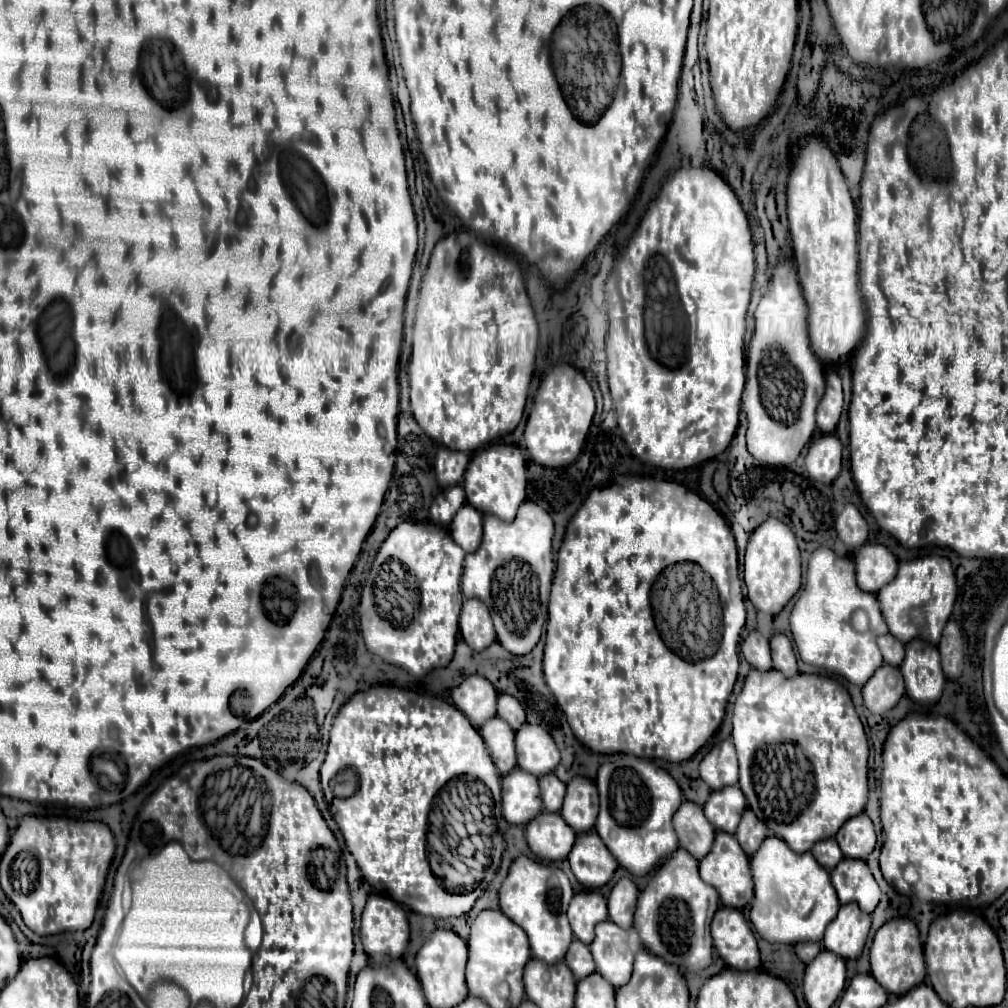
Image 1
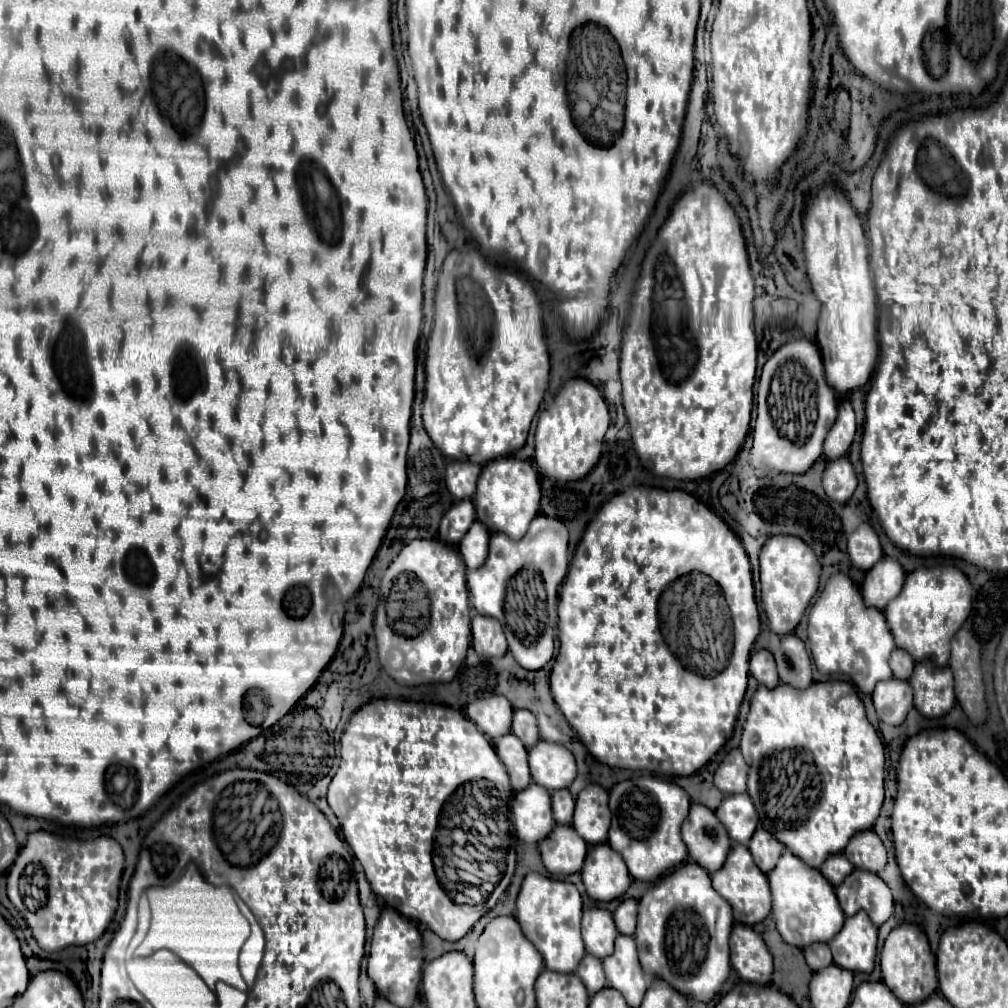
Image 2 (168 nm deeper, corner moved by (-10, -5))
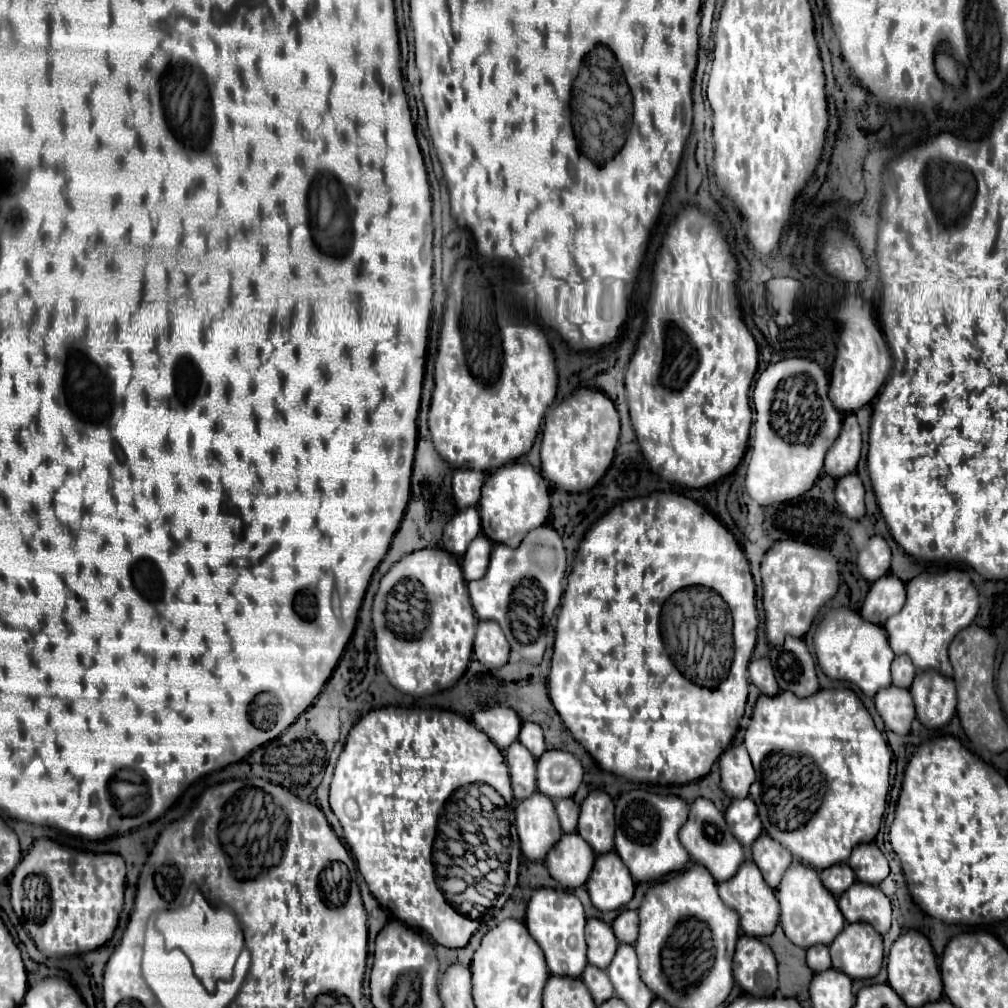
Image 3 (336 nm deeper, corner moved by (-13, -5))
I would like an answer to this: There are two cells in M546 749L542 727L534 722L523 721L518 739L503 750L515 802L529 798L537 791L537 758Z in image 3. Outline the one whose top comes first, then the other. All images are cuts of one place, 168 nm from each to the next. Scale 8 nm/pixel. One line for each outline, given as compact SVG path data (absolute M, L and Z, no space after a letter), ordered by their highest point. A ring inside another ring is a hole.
M523 721L517 740L526 746L526 749L528 749L536 759L540 758L547 749L542 727L534 722Z
M517 739L503 750L511 776L511 790L515 802L529 798L537 791L537 759Z

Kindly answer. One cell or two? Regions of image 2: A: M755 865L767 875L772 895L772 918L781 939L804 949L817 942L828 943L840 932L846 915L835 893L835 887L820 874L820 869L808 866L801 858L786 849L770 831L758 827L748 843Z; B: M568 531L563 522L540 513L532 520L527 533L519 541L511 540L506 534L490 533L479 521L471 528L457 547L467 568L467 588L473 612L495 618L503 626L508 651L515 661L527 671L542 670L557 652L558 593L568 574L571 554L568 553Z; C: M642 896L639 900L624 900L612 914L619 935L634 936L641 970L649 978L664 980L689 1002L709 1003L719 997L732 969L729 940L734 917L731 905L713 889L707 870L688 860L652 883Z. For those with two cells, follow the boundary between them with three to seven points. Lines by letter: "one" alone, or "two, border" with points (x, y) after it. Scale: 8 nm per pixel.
A: two, border (786, 850), (778, 858), (772, 870), (766, 874)
B: two, border (490, 533), (487, 542), (486, 560), (478, 567), (468, 571)
C: two, border (638, 900), (636, 918), (634, 935)

